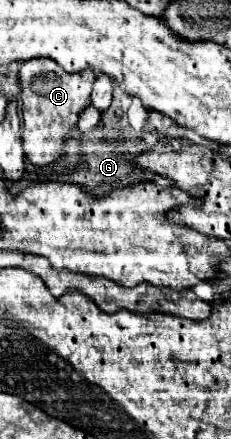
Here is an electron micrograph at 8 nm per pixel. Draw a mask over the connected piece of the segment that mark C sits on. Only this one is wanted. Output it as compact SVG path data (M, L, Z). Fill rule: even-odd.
M37 57L21 63L21 109L23 109L23 151L31 165L47 167L53 165L65 151L61 149L67 139L73 137L73 129L79 115L91 105L91 87L95 81L93 69L81 73L63 71L53 59Z

